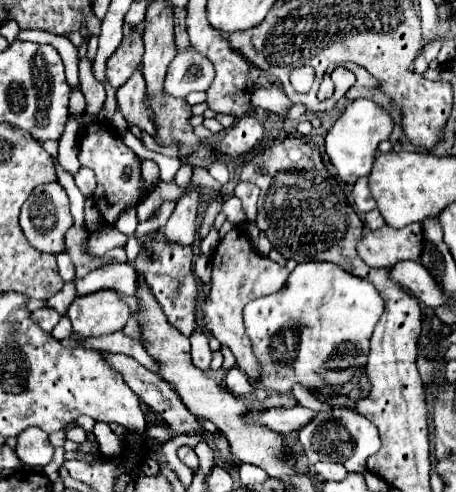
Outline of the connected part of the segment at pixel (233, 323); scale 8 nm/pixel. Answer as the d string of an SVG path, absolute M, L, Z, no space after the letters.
M236 227L220 241L220 245L212 253L212 289L202 307L202 323L222 345L230 347L238 367L252 381L258 379L260 373L258 373L258 361L252 355L250 341L244 331L242 311L250 301L270 295L280 287L284 287L286 279L288 279L288 269L280 267L270 257L260 257L254 251L248 235Z

